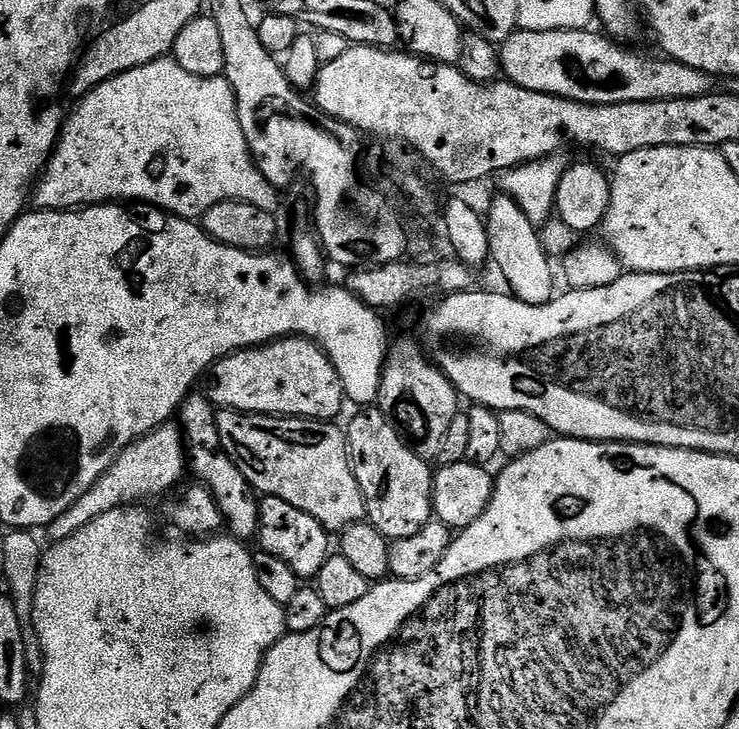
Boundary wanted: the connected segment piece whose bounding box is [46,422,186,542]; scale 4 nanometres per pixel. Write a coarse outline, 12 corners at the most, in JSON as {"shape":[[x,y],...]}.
{"shape":[[179,423],[126,446],[70,510],[52,542],[110,510],[171,493],[186,476]]}

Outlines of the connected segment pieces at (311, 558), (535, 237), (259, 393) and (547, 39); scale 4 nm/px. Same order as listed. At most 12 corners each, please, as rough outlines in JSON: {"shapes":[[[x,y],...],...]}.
{"shapes":[[[261,499],[259,547],[315,581],[330,555],[322,522]],[[497,195],[486,212],[490,256],[511,295],[553,299],[537,225]],[[299,334],[212,365],[217,409],[332,422],[332,359]],[[517,30],[507,83],[579,104],[693,100],[717,77],[603,31]]]}

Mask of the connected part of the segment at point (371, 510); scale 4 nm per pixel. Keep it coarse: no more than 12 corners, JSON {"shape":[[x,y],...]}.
{"shape":[[379,407],[346,424],[366,520],[389,542],[433,523],[434,472]]}

